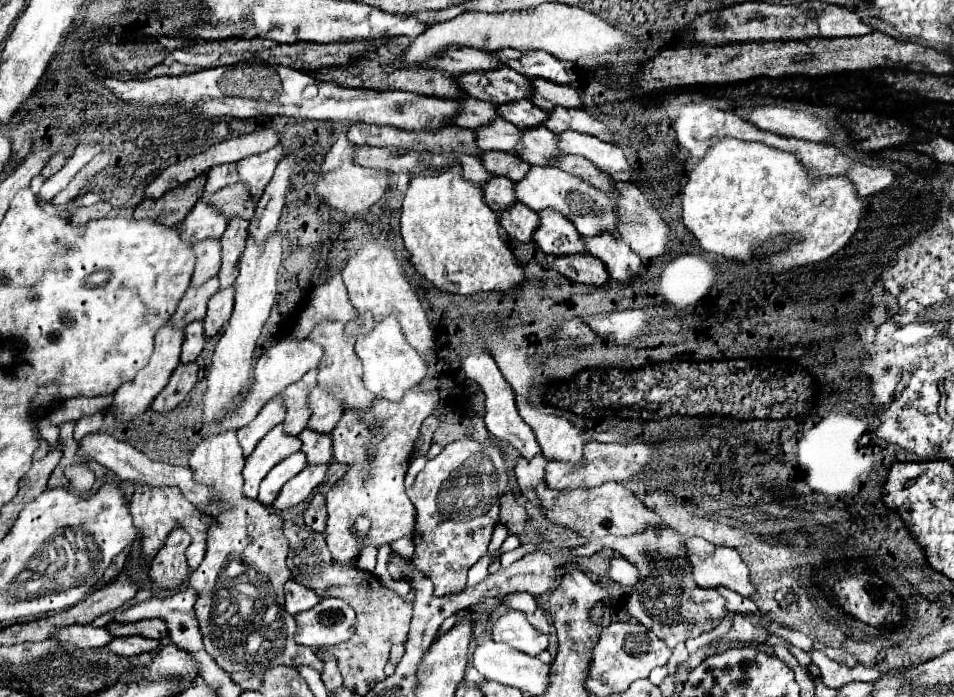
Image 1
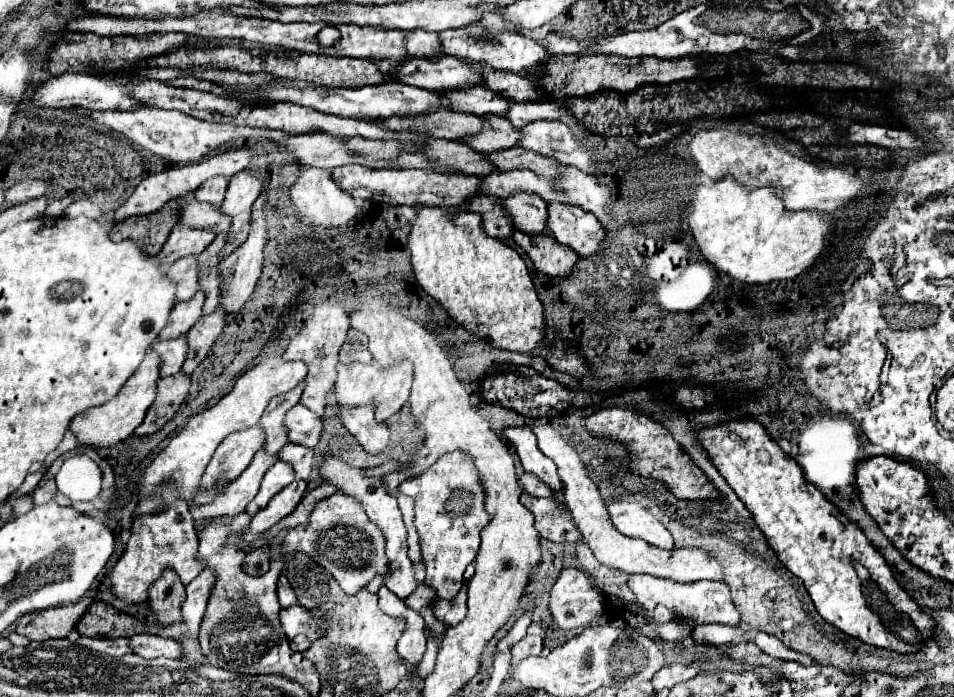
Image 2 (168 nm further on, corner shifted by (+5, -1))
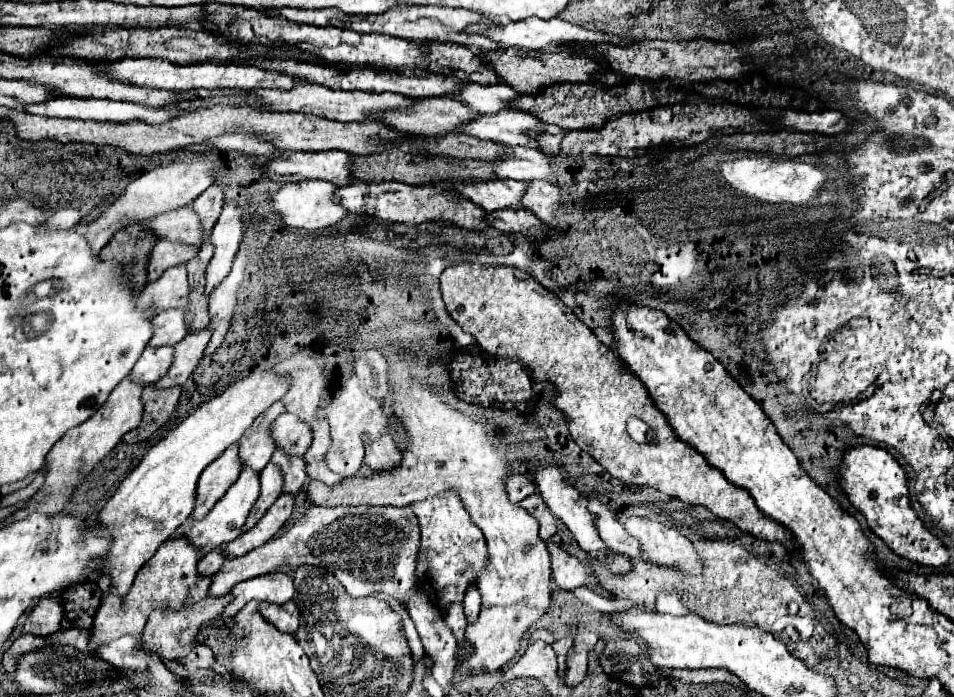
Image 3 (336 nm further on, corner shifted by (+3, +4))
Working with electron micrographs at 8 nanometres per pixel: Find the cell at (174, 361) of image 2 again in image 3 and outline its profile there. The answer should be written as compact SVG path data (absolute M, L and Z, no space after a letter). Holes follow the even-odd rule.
M146 346L142 356L138 358L136 366L130 372L130 380L136 384L144 384L144 386L158 382L168 372L172 354L174 354L174 348Z

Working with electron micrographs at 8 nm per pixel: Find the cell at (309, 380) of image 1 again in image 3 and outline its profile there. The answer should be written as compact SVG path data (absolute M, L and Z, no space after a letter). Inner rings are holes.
M274 402L264 414L260 414L252 426L244 432L244 436L238 440L238 458L240 464L246 468L252 468L256 474L264 470L264 466L270 462L276 446L270 438L270 424L284 412L282 402Z

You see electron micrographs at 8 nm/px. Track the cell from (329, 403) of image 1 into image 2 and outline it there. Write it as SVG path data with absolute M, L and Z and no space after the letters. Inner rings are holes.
M298 403L288 411L286 419L288 419L288 439L292 443L316 447L324 431L324 421L318 415L314 415L314 411Z

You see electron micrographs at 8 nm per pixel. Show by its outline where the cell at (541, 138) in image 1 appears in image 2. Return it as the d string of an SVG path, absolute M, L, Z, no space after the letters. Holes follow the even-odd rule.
M488 119L488 123L492 123L492 127L488 127L480 139L472 139L470 143L470 147L480 153L490 155L496 151L506 151L516 147L522 139L522 131L516 129L508 119Z

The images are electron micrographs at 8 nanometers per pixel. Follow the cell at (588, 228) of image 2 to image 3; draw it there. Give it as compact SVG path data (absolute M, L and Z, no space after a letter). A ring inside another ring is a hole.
M532 180L526 184L526 192L522 196L522 206L532 210L540 220L546 224L558 226L558 220L554 218L554 210L558 210L558 188L548 182Z

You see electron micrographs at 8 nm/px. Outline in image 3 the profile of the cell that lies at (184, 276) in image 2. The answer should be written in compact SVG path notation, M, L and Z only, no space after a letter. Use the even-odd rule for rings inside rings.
M174 266L166 270L156 282L148 282L142 294L138 296L140 310L170 310L186 308L188 302L188 274L186 266Z

